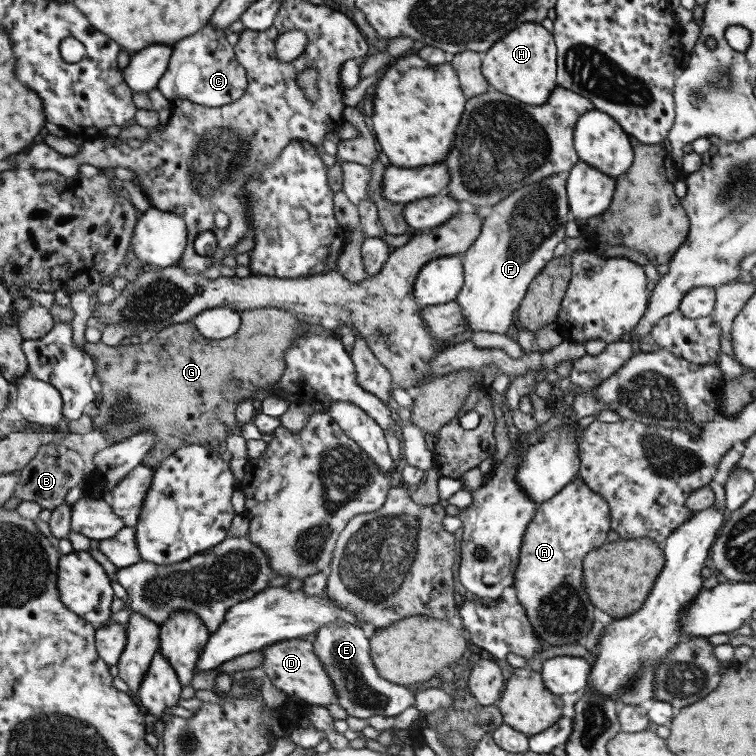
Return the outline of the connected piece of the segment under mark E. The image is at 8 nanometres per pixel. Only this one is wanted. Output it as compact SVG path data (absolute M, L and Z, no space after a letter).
M328 624L326 628L323 628L314 636L316 640L313 642L313 649L316 657L320 659L322 667L326 667L326 670L332 675L331 683L337 696L337 704L342 706L348 715L363 719L376 716L376 714L380 714L380 716L396 716L404 712L409 706L415 707L415 694L417 692L414 691L413 686L421 685L424 682L402 686L380 677L370 656L369 639L364 636L362 628L358 628L354 624L340 624L340 626L338 624Z

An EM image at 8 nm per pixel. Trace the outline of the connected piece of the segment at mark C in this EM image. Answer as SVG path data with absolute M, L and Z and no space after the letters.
M208 22L198 32L179 40L173 51L157 89L170 101L178 99L208 106L224 106L239 99L247 87L245 68L236 60L233 46L226 40L229 30L215 29Z

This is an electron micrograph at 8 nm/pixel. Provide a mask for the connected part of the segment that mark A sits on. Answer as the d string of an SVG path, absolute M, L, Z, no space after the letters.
M582 479L568 483L550 500L537 505L535 515L528 523L519 552L519 561L514 573L513 587L518 602L524 607L528 620L532 623L532 631L538 641L549 646L583 643L584 636L592 630L592 612L594 606L582 588L583 558L595 548L606 543L611 530L611 514L609 503L603 496L594 492Z

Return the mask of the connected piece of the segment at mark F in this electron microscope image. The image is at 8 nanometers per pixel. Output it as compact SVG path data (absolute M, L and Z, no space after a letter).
M556 173L554 176L548 176L544 180L534 183L530 186L520 188L516 192L512 192L505 201L497 202L492 207L492 212L484 214L482 228L480 234L476 237L476 240L470 245L468 251L461 255L463 260L464 268L464 284L456 297L456 302L460 305L461 311L463 312L464 318L469 324L469 330L465 332L465 336L455 337L455 341L463 341L464 339L469 339L469 336L474 332L479 330L485 330L488 332L498 332L498 334L509 335L511 330L508 328L513 322L514 312L520 306L530 283L541 273L541 270L544 269L554 258L554 250L560 242L564 241L566 223L569 221L569 204L567 201L567 191L566 191L566 177L565 174Z

